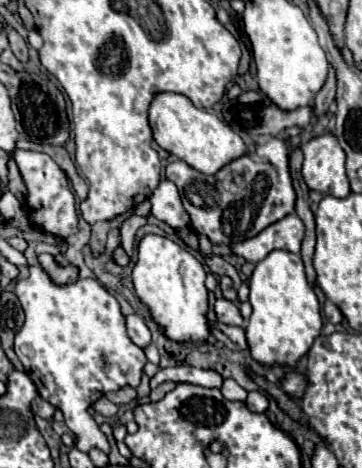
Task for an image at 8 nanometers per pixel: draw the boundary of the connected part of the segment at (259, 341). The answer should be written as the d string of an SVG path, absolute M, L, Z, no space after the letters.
M274 250L260 260L250 276L250 304L252 316L246 326L246 340L252 358L262 366L288 366L294 368L312 342L322 334L320 304L306 280L300 254Z

